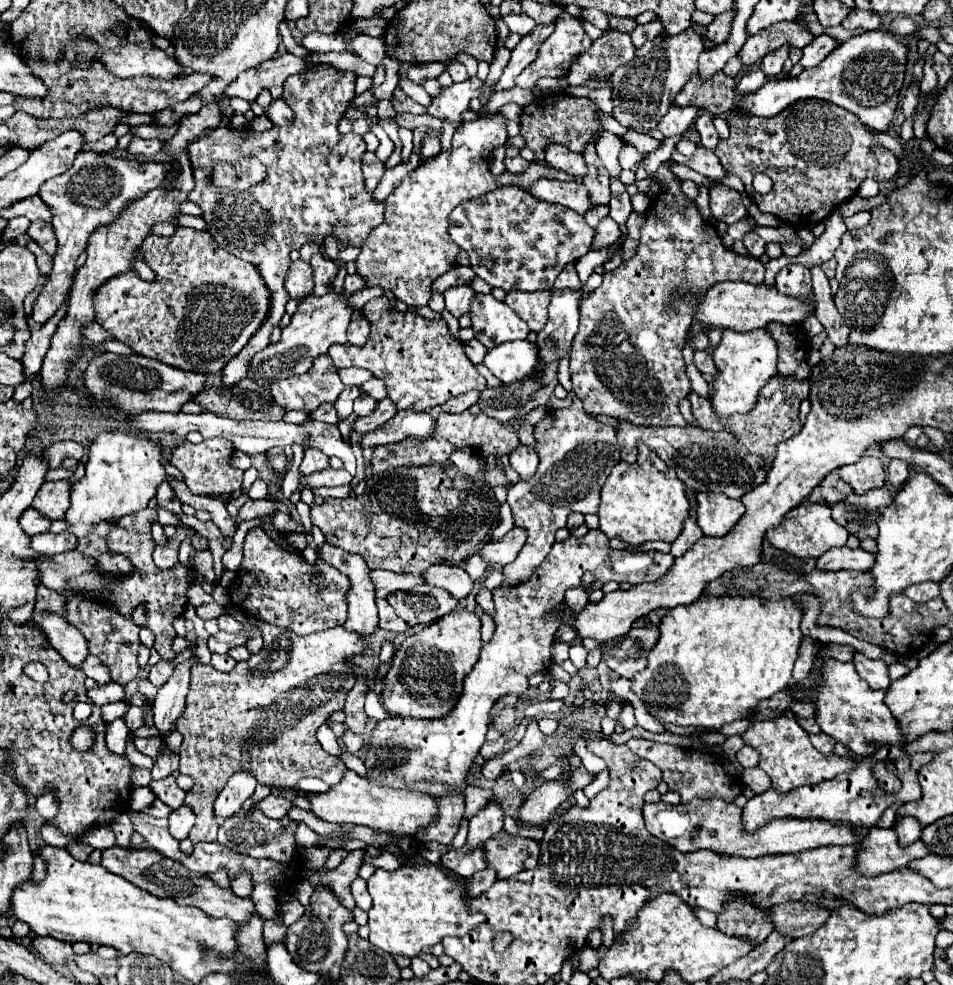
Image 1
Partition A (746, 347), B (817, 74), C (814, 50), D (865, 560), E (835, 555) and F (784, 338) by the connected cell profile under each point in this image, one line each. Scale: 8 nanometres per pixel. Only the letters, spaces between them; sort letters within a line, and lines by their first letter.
A
B
C
D E
F

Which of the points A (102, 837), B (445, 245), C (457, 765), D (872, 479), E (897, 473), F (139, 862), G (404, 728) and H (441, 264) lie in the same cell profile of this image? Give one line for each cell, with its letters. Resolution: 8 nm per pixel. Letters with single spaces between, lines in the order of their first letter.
A
B H
C G
D
E
F

